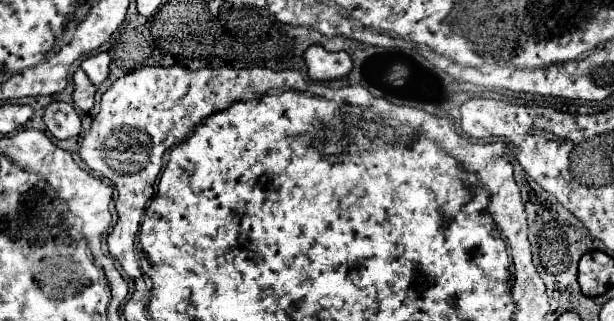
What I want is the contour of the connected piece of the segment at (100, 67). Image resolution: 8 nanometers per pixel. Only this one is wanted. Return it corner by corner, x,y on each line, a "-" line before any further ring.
98,53
98,55
86,57
80,67
84,69
84,73
90,77
94,85
100,85
108,77
108,65
110,65
110,55

